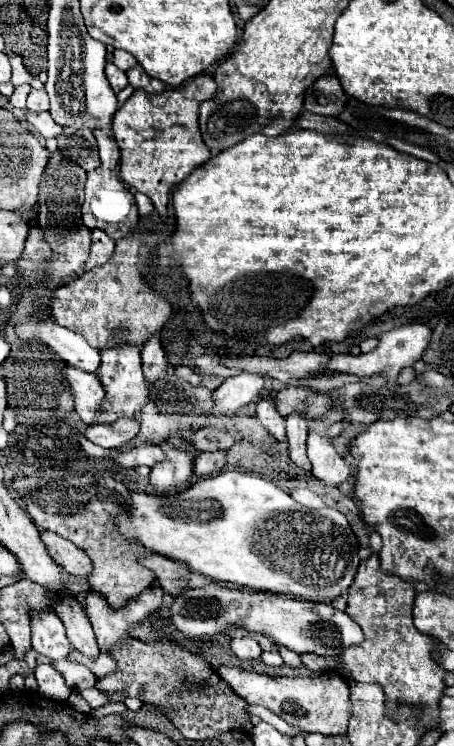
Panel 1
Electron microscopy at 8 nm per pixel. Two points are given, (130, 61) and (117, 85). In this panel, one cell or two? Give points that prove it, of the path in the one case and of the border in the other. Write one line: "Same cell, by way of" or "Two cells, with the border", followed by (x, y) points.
Two cells, with the border (110, 59), (120, 70), (123, 70), (126, 73)

